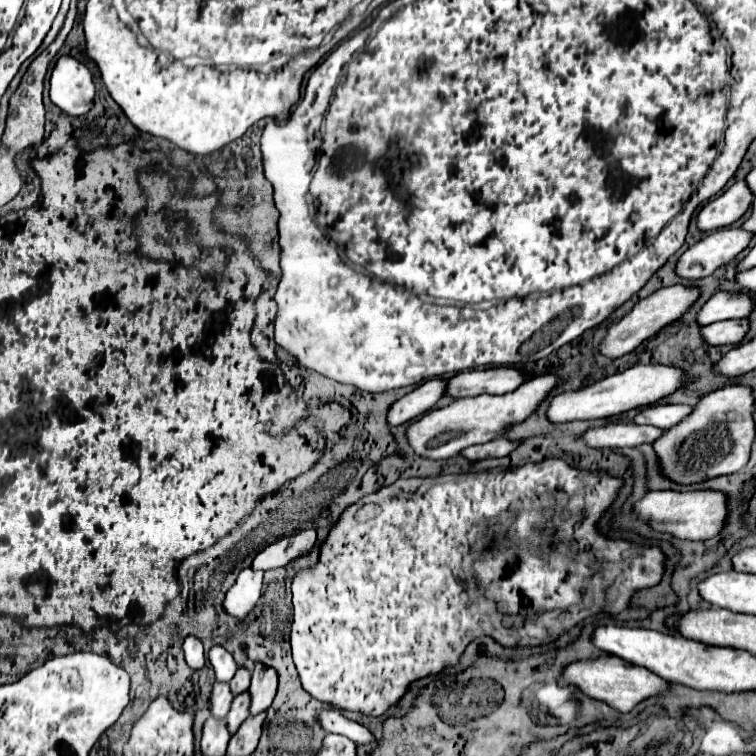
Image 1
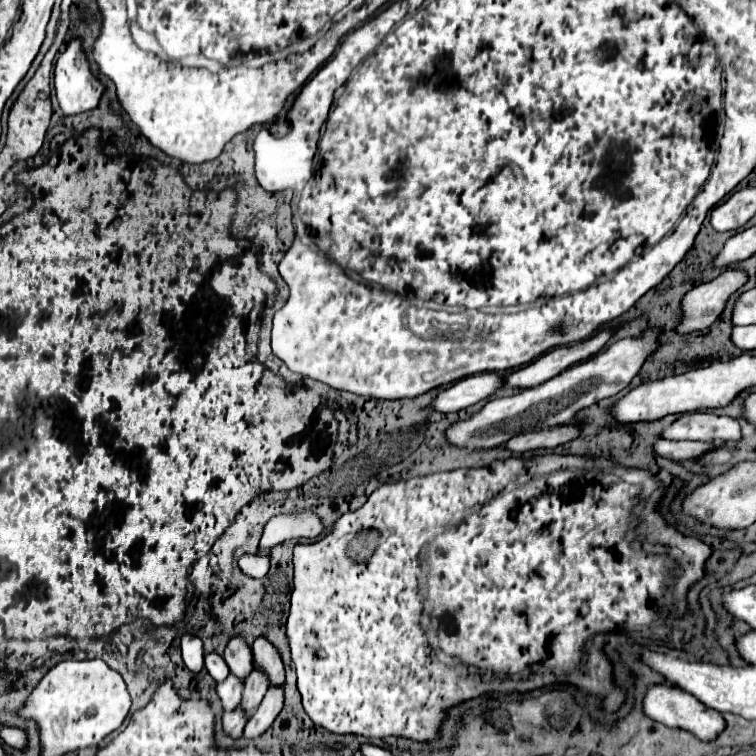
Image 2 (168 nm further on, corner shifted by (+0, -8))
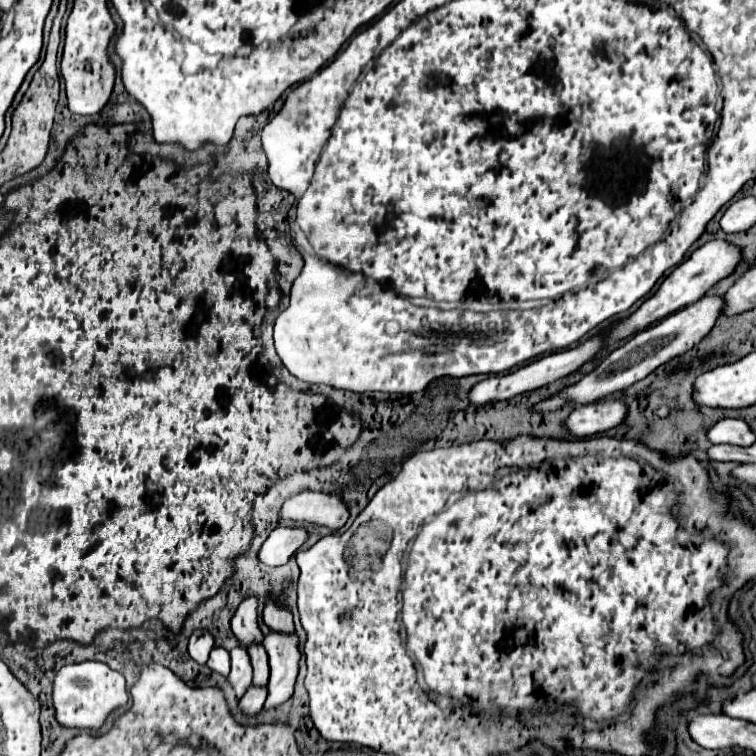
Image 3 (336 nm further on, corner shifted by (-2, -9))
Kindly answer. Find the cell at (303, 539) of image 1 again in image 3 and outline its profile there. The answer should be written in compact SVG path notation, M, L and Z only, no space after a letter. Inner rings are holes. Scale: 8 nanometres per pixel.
M310 491L288 499L280 509L280 517L284 521L316 523L336 531L348 521L348 509L342 499Z

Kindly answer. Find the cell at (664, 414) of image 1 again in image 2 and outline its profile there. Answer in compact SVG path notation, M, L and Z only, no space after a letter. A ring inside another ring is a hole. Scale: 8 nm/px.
M694 412L678 418L662 432L670 440L704 440L704 442L738 442L742 438L740 424L730 416L716 416L712 412Z

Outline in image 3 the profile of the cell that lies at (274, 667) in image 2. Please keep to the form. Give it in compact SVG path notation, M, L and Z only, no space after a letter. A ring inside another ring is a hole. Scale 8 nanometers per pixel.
M268 601L264 607L264 623L270 627L270 631L280 631L286 635L294 633L292 613L274 601Z

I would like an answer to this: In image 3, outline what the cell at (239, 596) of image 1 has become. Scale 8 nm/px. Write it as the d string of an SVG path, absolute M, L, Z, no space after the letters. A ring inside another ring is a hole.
M278 527L270 533L270 537L262 543L258 551L258 561L268 567L284 565L306 541L308 533L302 527Z

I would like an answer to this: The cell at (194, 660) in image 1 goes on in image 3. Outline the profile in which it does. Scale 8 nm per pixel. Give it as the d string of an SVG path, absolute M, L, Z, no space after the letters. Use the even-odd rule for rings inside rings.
M194 631L188 643L188 653L198 665L204 665L208 661L208 653L212 647L214 647L214 639L208 631Z

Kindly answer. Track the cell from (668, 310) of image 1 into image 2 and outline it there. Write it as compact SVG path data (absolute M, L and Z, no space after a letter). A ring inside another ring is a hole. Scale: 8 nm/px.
M728 268L712 282L700 284L690 290L682 300L682 322L678 324L678 332L704 330L712 326L724 312L728 298L746 282L746 270Z

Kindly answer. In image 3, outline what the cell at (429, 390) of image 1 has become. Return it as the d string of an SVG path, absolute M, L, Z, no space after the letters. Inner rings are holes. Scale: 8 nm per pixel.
M598 335L584 341L582 345L574 347L574 349L566 349L566 351L560 351L560 353L550 353L538 361L532 361L528 363L526 367L520 367L518 371L514 373L506 373L506 375L496 375L496 377L488 377L488 379L482 379L480 383L476 383L470 391L468 391L468 401L472 405L484 405L484 403L492 403L492 401L508 401L520 393L526 393L526 391L534 391L534 389L540 389L542 385L548 385L564 375L570 375L572 371L576 371L580 365L584 365L588 359L592 359L596 355L596 351L600 349L598 347Z

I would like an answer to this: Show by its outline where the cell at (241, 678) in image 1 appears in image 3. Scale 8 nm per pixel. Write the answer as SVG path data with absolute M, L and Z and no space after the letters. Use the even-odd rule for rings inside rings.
M254 597L244 599L232 617L232 631L242 649L262 643L262 639L264 639L264 635L258 627L258 621L256 621L256 607L258 607L258 601Z

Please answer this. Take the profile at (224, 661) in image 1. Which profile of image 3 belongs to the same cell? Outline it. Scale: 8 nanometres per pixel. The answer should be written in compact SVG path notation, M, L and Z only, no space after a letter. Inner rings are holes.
M214 647L210 651L210 659L208 659L206 665L212 671L216 671L216 673L220 673L220 675L226 677L230 673L230 655L228 655L228 651L222 649L222 647Z

